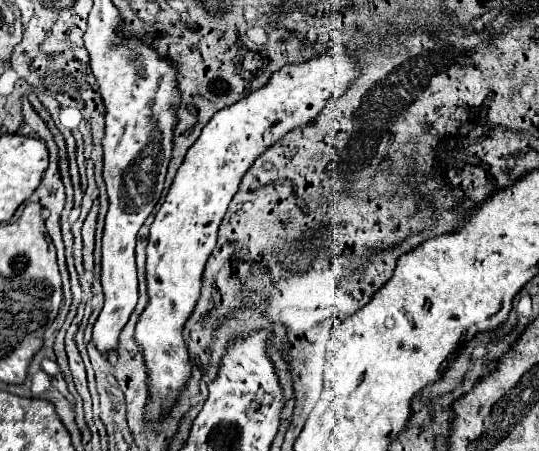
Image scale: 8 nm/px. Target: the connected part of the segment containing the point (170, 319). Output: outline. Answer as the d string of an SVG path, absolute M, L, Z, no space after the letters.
M335 46L329 54L315 56L303 64L289 64L273 74L267 86L219 110L203 128L197 142L187 150L165 204L151 224L147 244L149 302L135 328L135 344L141 348L147 366L149 402L143 412L147 426L169 414L191 378L183 326L199 302L205 262L215 248L219 224L243 174L265 148L275 144L289 130L313 122L325 108L327 98L341 96L359 74L357 58L353 52L347 52L345 46Z

